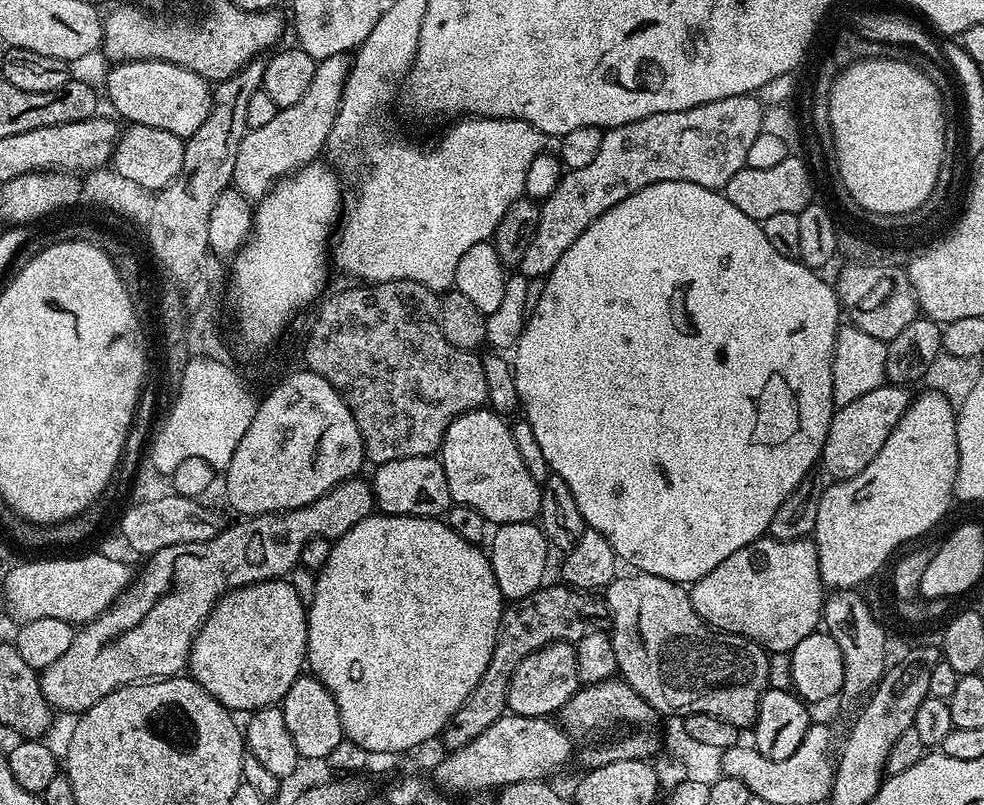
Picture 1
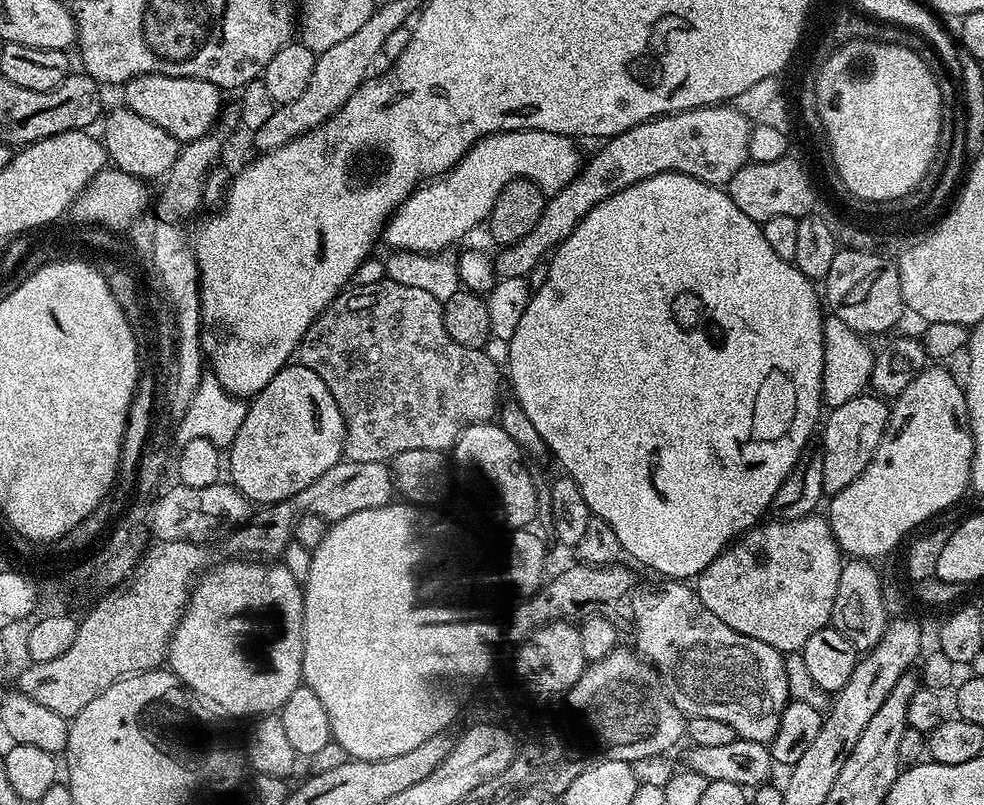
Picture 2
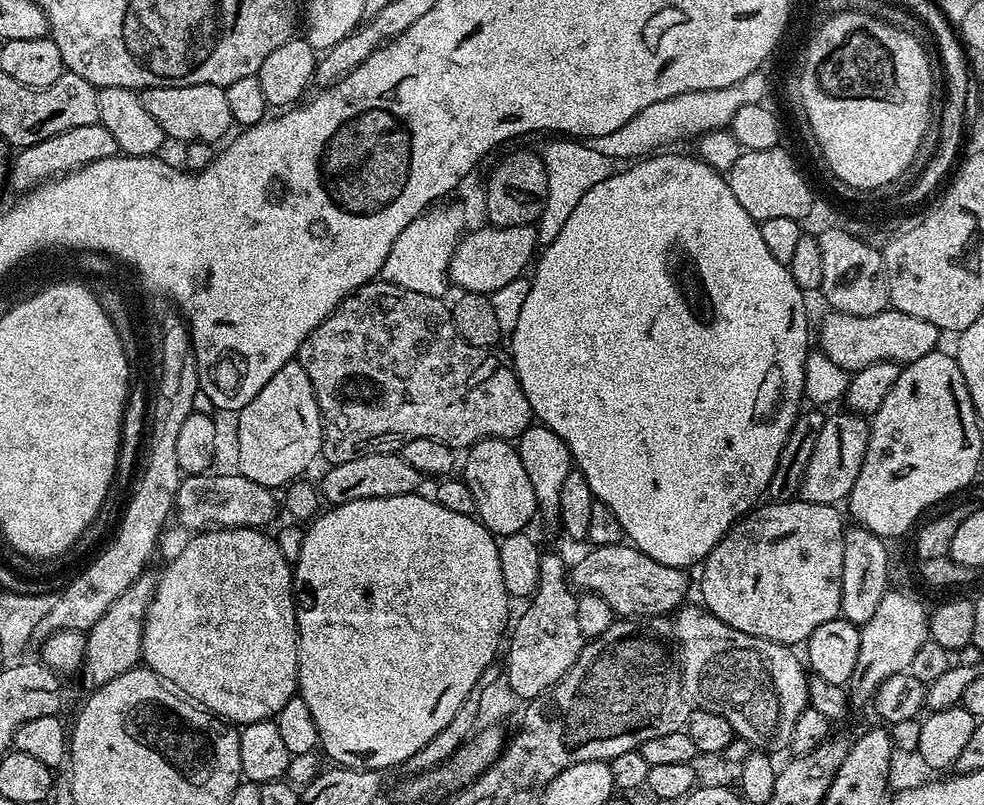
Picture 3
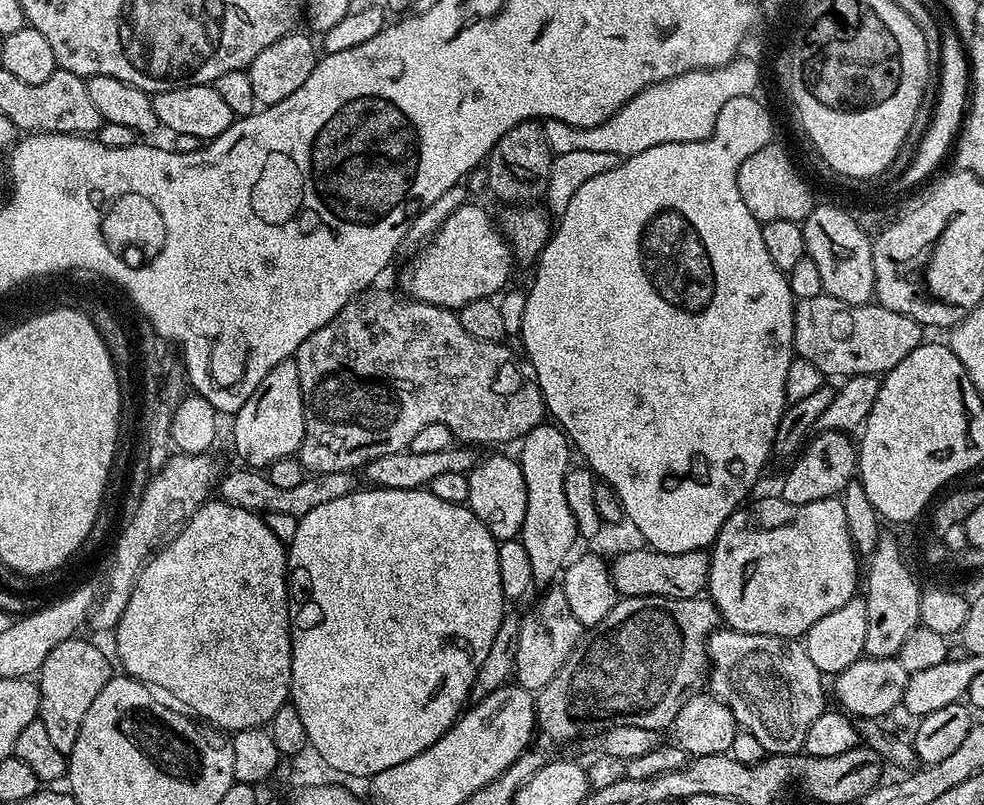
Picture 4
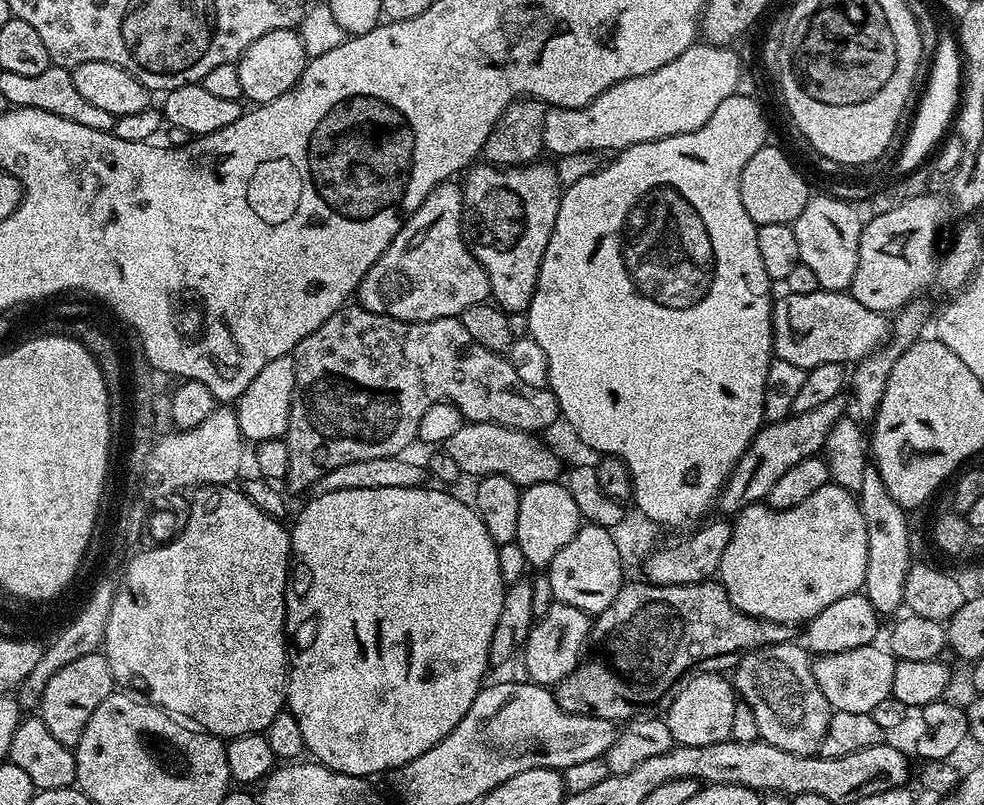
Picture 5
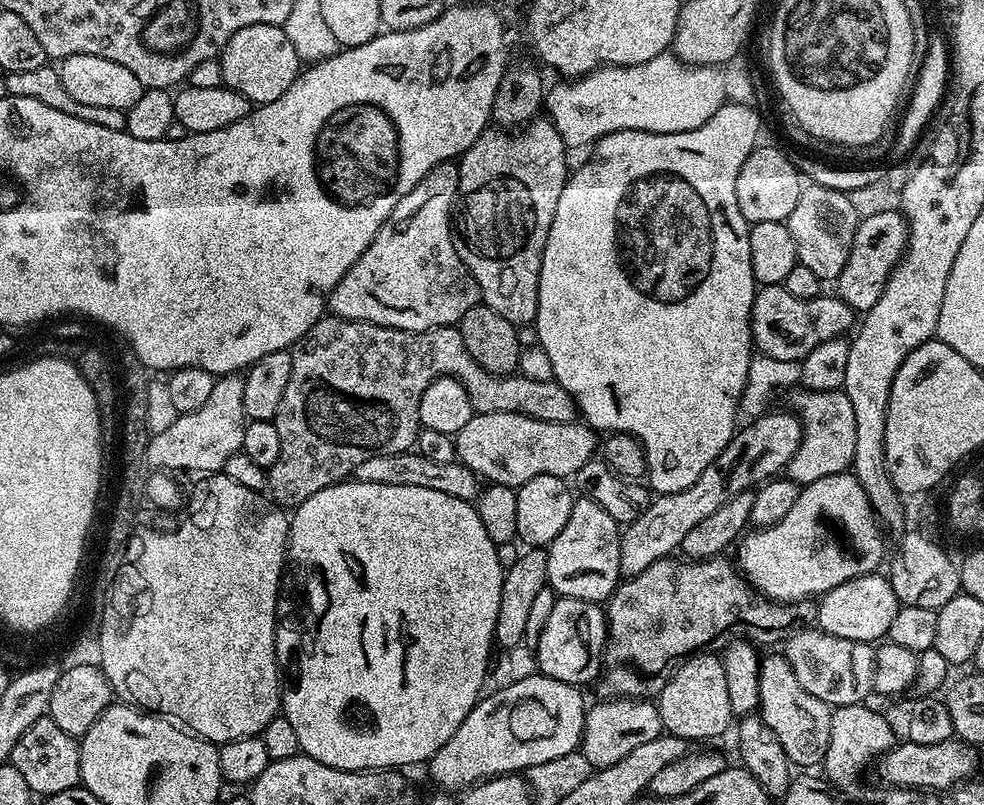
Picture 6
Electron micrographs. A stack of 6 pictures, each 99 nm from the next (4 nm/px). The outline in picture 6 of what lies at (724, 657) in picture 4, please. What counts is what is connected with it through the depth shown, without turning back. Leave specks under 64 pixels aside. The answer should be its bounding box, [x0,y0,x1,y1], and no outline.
[758,654,832,770]

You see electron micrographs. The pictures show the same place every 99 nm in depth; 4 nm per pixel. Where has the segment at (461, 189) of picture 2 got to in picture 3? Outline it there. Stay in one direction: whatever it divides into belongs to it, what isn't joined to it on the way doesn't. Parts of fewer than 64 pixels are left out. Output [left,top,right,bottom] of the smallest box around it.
[538,138,614,244]

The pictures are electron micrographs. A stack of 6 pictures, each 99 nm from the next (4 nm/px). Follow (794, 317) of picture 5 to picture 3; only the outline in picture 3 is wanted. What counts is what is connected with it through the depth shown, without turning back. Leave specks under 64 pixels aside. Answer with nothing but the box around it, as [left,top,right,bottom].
[819,310,942,374]

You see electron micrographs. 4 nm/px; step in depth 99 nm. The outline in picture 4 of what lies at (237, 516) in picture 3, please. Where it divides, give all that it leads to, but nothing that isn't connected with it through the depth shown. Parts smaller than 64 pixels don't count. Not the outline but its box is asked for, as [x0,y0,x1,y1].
[218,466,357,518]

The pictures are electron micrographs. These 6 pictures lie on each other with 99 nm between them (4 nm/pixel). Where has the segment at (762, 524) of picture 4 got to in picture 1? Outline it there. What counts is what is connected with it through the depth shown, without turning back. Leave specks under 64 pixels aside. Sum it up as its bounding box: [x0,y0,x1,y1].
[691,538,826,653]

